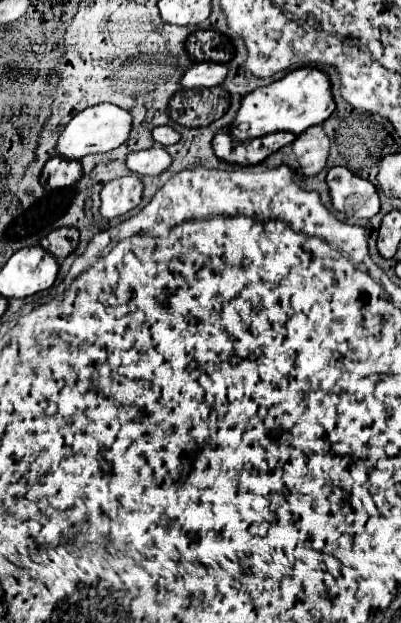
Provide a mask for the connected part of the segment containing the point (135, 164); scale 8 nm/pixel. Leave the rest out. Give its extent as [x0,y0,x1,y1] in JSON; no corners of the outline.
[126,148,170,174]

